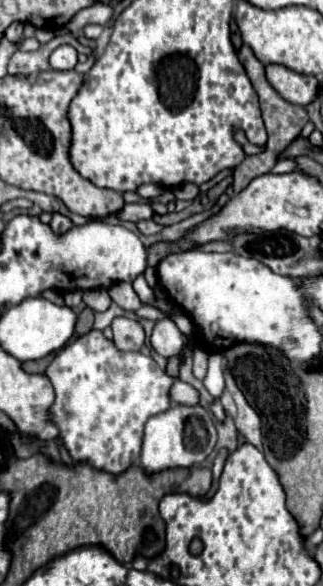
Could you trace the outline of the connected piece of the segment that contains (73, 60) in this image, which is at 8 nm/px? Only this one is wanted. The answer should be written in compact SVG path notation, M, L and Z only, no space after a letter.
M61 45L51 53L49 59L51 67L57 71L65 71L65 69L73 69L77 65L77 51L71 45Z

